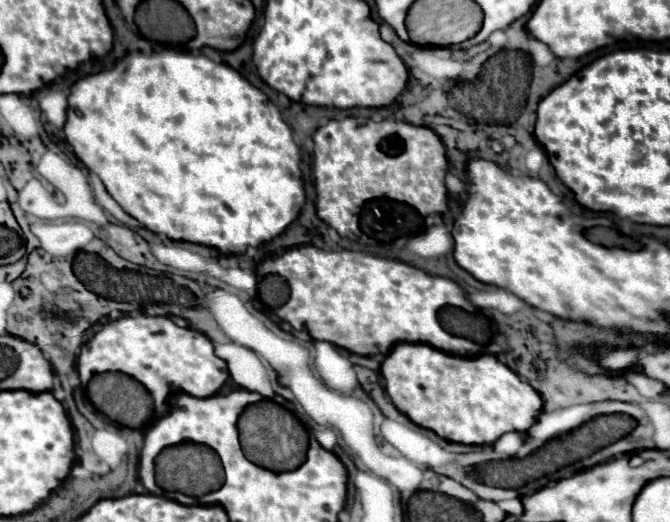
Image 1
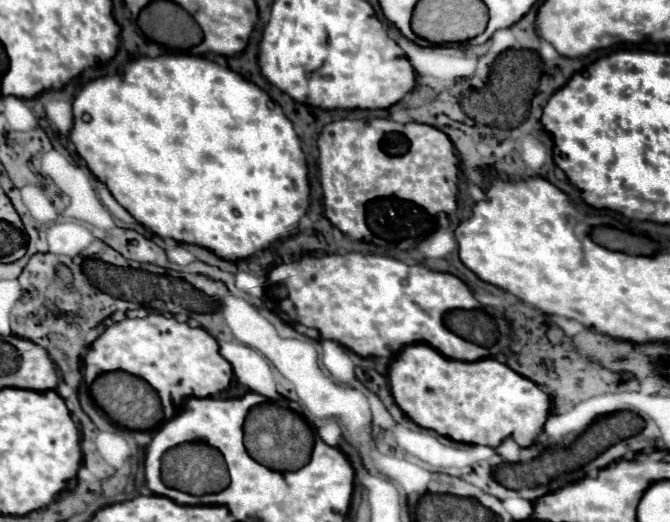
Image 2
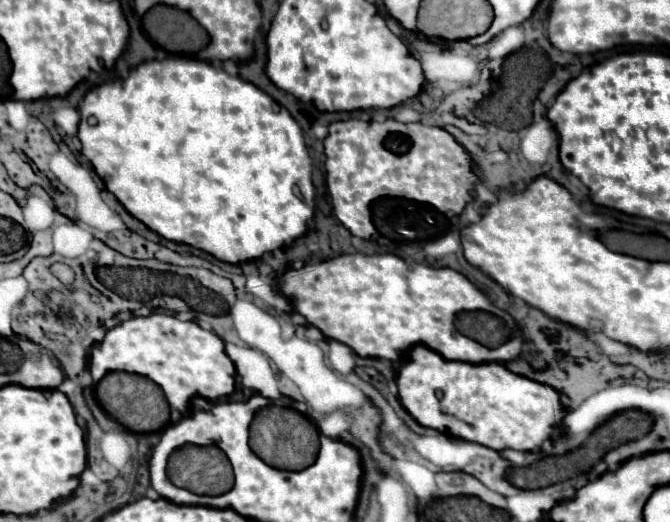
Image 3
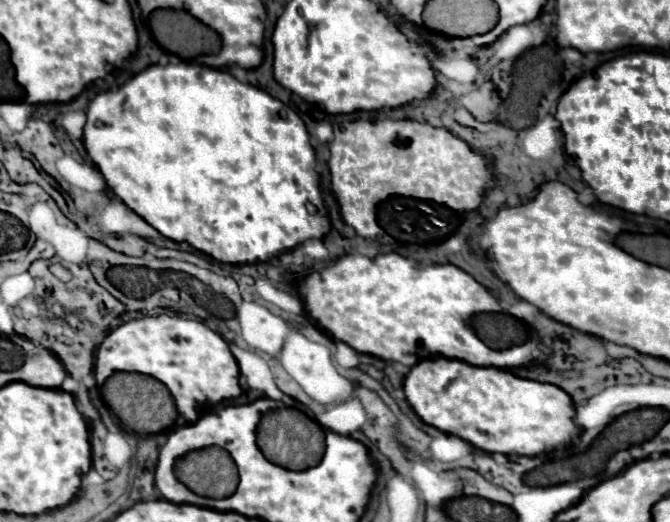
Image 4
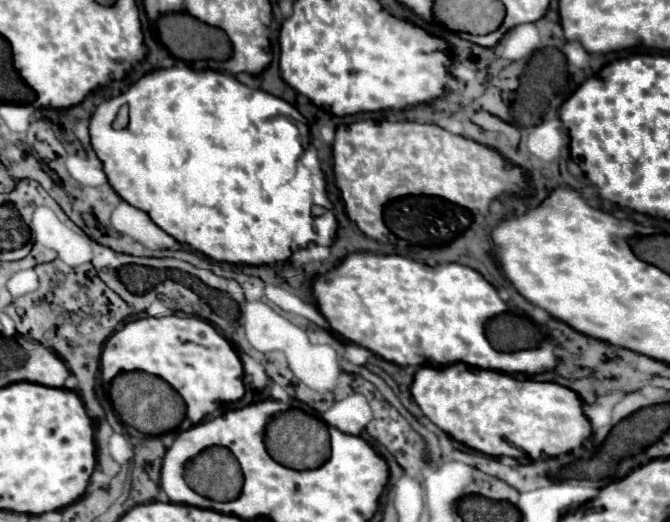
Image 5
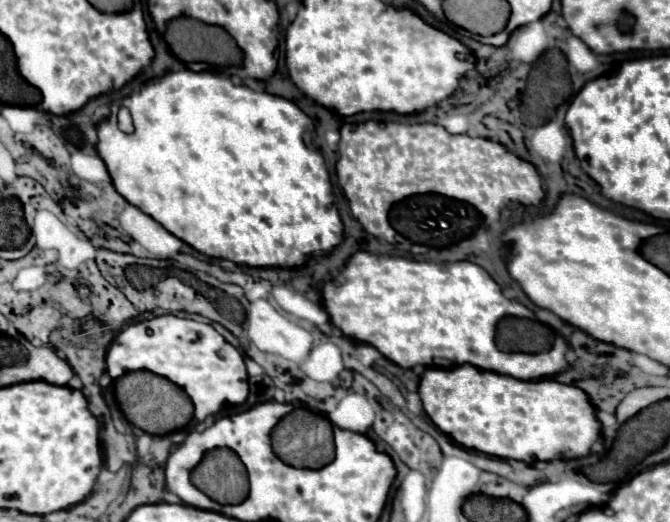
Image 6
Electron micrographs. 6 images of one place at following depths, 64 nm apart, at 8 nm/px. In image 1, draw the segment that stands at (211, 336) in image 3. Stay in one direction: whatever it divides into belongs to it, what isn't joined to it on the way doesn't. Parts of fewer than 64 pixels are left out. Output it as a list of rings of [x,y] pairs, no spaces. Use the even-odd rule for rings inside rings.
[[[124,316],[106,324],[90,342],[80,348],[78,374],[83,386],[100,372],[124,372],[142,382],[152,398],[156,416],[168,412],[168,396],[184,392],[196,398],[214,396],[228,380],[228,366],[214,354],[210,338],[192,328],[180,328],[166,316]]]

